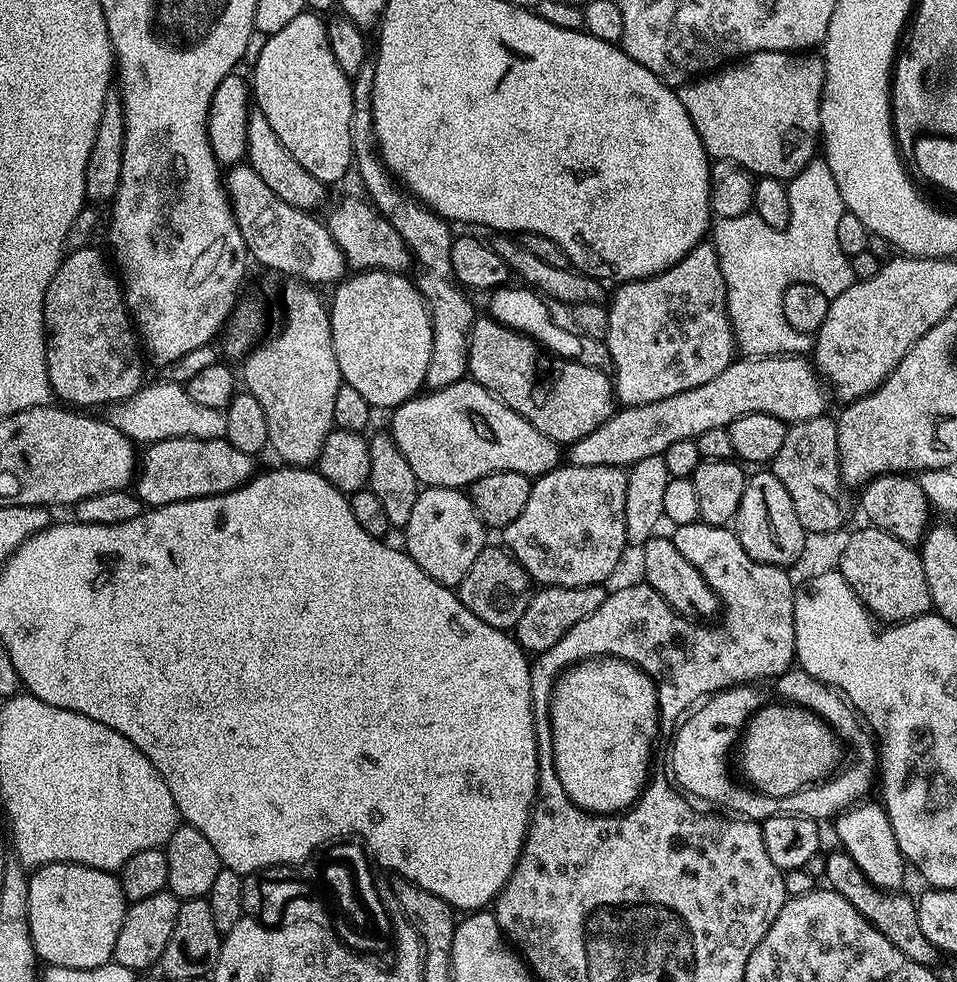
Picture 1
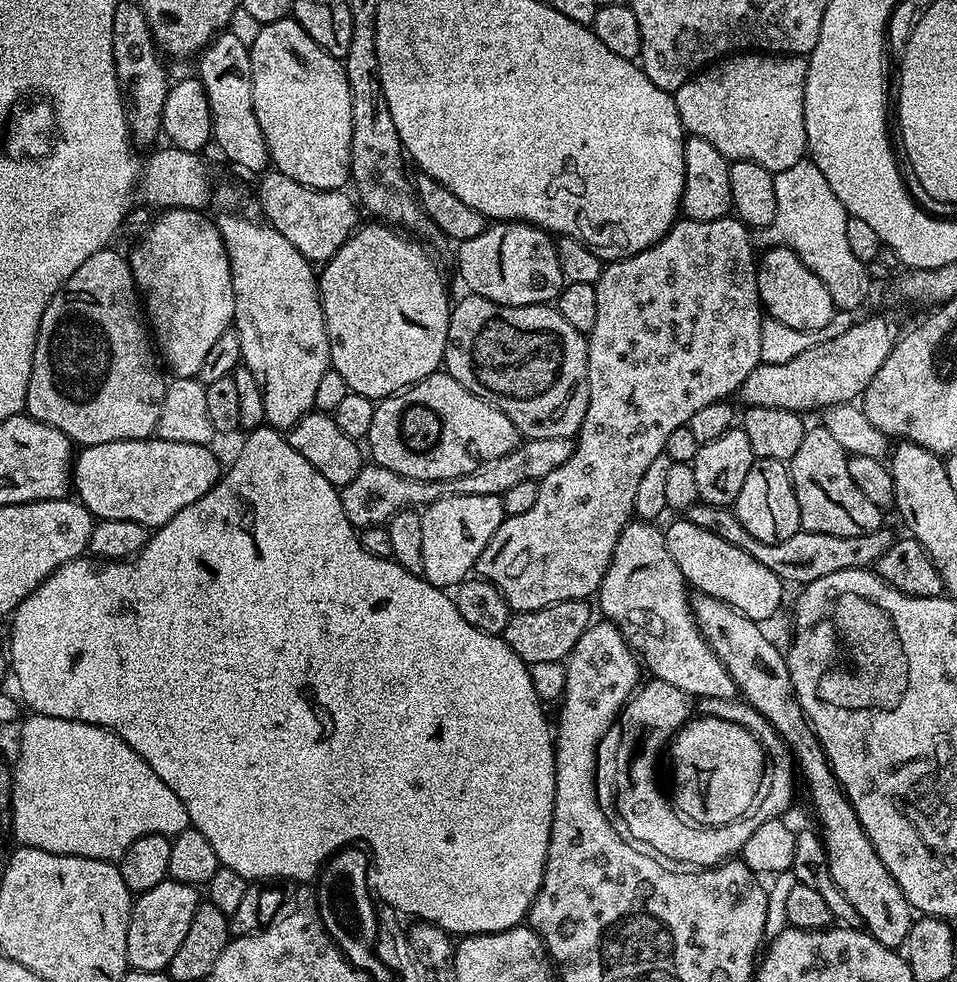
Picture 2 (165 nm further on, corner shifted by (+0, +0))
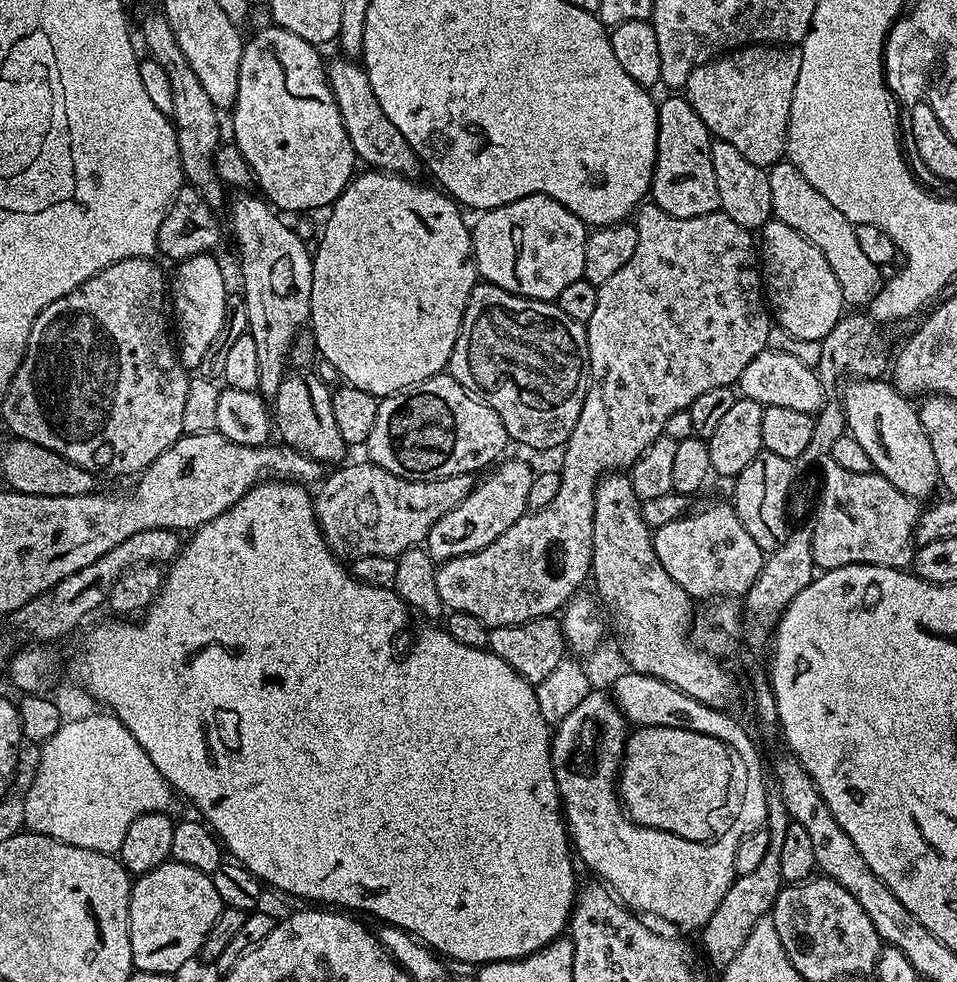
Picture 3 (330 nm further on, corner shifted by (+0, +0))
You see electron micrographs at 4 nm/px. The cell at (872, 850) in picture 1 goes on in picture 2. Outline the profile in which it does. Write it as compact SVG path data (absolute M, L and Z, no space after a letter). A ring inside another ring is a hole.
M693 591L690 603L696 623L700 626L700 633L706 638L714 654L718 654L728 673L736 679L739 695L752 704L758 714L762 714L772 723L794 757L795 767L803 783L804 780L808 783L812 808L820 819L819 831L824 841L824 855L838 890L842 890L846 902L854 906L860 916L861 925L875 940L882 942L882 946L887 948L903 949L908 943L908 935L914 923L914 909L906 894L902 894L898 882L894 882L890 870L886 870L882 858L878 858L878 850L874 850L866 830L862 830L862 822L858 822L858 814L854 814L854 806L850 806L814 734L812 724L798 702L790 678L787 655L776 649L775 642L760 629L763 627L757 621L751 620L725 600L719 600L705 592Z

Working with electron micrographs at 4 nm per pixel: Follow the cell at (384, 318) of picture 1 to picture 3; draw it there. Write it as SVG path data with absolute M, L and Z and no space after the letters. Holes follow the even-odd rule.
M364 170L353 175L342 190L340 197L327 209L328 221L324 224L324 233L314 246L312 256L313 290L310 294L311 308L310 335L317 353L324 355L324 360L337 372L343 383L353 384L358 390L366 390L377 398L392 396L395 392L405 392L408 388L429 380L431 376L441 375L447 369L448 359L454 350L454 342L460 333L464 321L466 302L473 288L478 283L476 259L472 256L472 234L469 221L464 221L465 213L447 192L439 187L427 188L424 184L416 184L415 179L406 176L395 176L389 172Z

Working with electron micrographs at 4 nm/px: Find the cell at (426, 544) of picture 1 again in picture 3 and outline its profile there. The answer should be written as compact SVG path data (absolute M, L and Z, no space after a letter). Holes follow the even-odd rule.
M507 460L497 463L483 477L485 480L481 479L471 494L461 504L454 506L454 510L450 510L450 514L434 522L426 541L428 553L433 560L443 562L450 558L474 554L490 546L490 542L494 542L498 534L506 534L506 530L510 530L510 526L514 526L514 522L518 522L518 518L522 518L528 511L534 468L524 460Z

